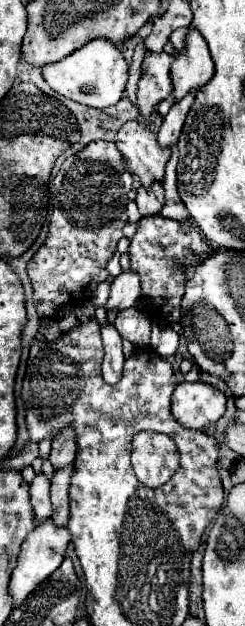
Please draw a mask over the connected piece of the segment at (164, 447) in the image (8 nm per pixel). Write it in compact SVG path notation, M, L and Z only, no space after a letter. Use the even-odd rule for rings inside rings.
M139 432L133 438L131 464L139 482L157 488L171 478L171 466L179 464L179 452L175 442L165 434Z

